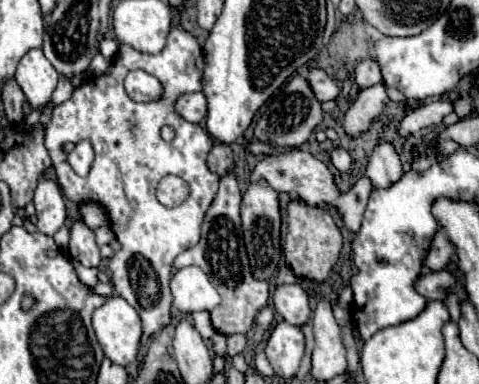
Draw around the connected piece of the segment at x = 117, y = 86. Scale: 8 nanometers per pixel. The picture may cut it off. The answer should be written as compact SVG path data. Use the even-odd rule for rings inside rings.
M171 28L167 44L159 54L143 54L121 44L119 54L109 70L103 76L81 84L67 102L53 110L51 124L47 124L45 146L51 154L61 192L71 202L99 202L109 216L111 230L121 244L113 260L109 260L111 280L115 292L139 312L143 322L143 344L171 322L173 296L169 290L169 280L173 260L177 254L197 244L203 216L219 188L219 176L211 174L207 168L207 154L213 146L213 138L199 124L189 124L173 110L173 104L181 94L201 90L201 76L201 46L189 32ZM137 68L153 74L163 84L161 100L139 104L127 96L123 80L127 72ZM165 124L175 130L175 138L171 142L165 142L159 136ZM82 140L89 140L95 152L87 178L73 172L62 149L65 143L77 144ZM113 152L117 152L117 158ZM103 160L109 160L109 164L103 164ZM169 174L179 176L189 184L189 196L177 208L161 206L155 196L159 180Z

